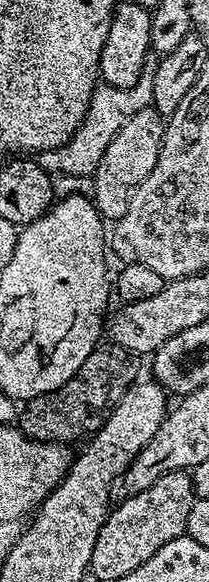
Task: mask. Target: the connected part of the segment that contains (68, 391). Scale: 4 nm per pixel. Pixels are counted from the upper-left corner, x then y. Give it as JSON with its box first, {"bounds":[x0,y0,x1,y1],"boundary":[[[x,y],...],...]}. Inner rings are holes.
{"bounds":[16,343,139,446],"boundary":[[[111,343],[109,345],[110,348],[102,347],[95,347],[94,352],[88,354],[88,358],[84,358],[80,370],[76,370],[74,377],[64,386],[25,401],[23,408],[26,409],[23,412],[21,409],[20,415],[16,420],[17,427],[25,436],[30,437],[31,440],[40,440],[44,444],[70,446],[73,440],[78,440],[81,436],[86,435],[86,437],[89,437],[105,424],[111,410],[118,405],[122,395],[130,389],[131,384],[139,379],[139,376],[138,364],[134,361],[137,360],[135,353],[124,350],[116,343]]]}

